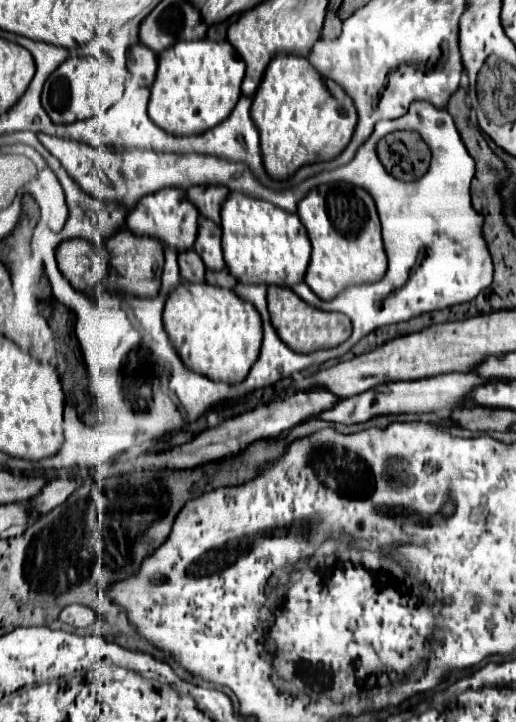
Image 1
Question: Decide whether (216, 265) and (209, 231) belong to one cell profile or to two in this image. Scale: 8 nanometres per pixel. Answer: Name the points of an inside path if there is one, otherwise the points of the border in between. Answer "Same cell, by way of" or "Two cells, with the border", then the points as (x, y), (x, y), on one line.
Same cell, by way of (216, 254), (205, 240)

